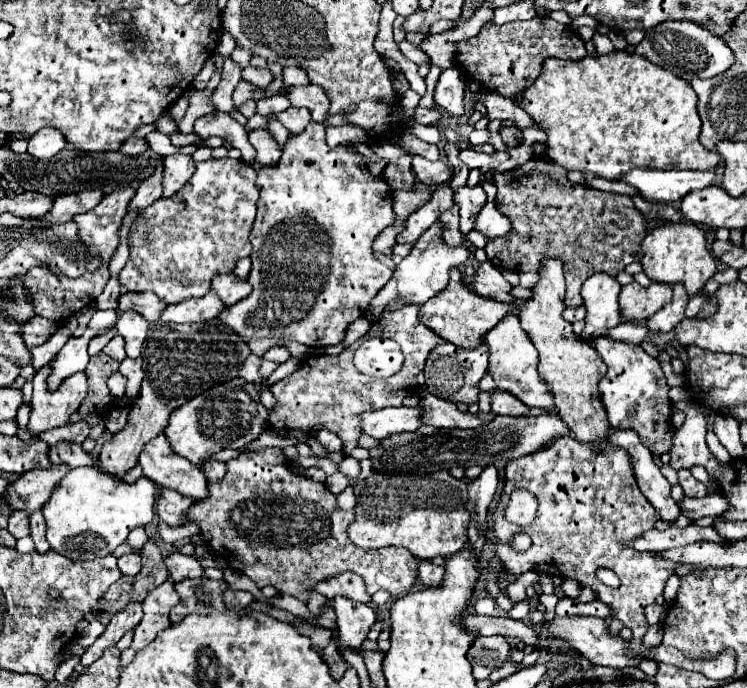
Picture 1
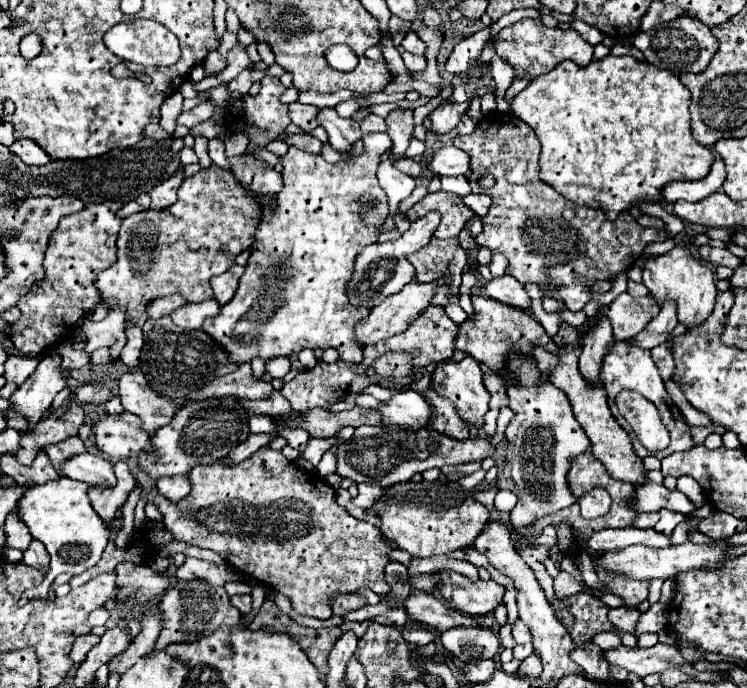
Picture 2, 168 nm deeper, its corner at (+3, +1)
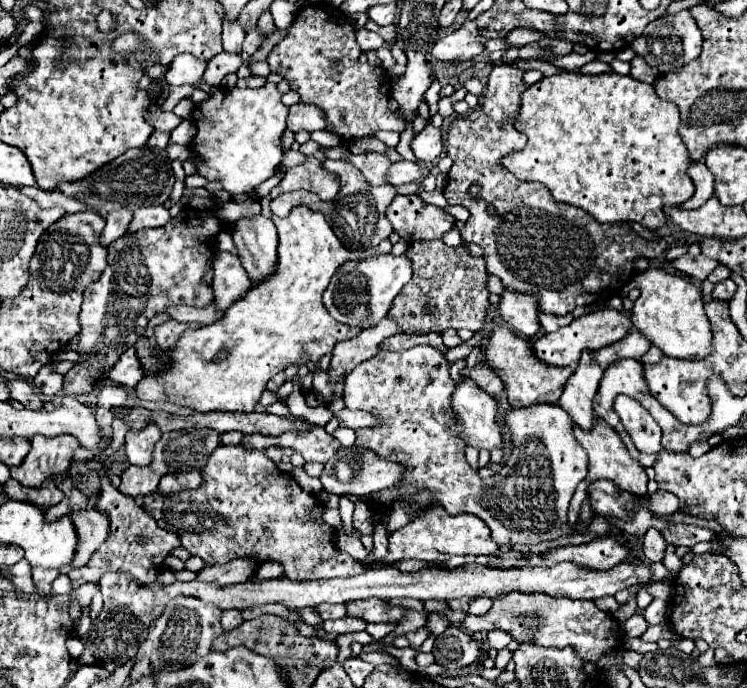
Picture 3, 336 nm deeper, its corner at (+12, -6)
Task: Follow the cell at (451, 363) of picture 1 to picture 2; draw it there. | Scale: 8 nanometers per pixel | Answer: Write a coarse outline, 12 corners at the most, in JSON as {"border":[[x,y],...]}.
{"border":[[477,360],[441,362],[431,376],[465,424],[483,428],[489,392]]}

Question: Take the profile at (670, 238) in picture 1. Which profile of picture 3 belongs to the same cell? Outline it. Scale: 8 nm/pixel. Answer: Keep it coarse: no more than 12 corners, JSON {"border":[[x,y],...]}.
{"border":[[664,269],[636,275],[632,323],[678,359],[712,351],[702,293]]}

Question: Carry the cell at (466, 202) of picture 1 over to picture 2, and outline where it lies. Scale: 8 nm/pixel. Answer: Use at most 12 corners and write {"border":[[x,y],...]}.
{"border":[[427,194],[407,218],[441,214],[437,238],[457,236],[475,216],[457,194]]}

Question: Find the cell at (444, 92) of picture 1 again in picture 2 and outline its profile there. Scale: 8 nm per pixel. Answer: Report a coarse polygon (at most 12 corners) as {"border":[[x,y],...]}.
{"border":[[469,102],[441,104],[429,116],[431,134],[443,136],[459,124]]}

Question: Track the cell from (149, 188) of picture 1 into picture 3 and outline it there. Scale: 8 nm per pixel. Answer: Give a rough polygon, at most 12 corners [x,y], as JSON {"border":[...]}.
{"border":[[112,211],[106,215],[106,227],[100,243],[108,247],[128,231],[132,211]]}

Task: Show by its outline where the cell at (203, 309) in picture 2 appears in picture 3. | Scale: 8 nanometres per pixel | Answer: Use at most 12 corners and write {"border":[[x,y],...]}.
{"border":[[164,321],[154,327],[158,347],[170,349],[178,343],[188,323]]}

